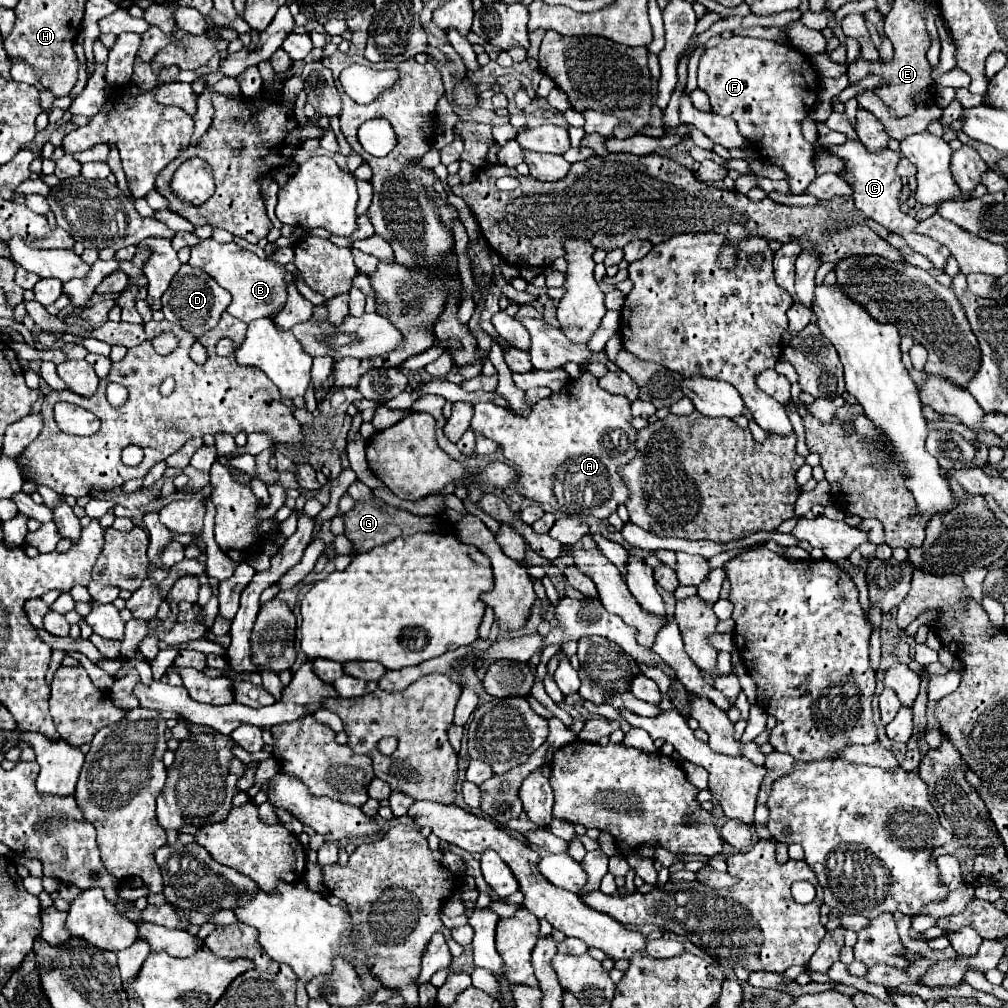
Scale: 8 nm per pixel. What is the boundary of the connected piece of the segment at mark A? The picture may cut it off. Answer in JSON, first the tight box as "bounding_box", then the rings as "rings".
{"bounding_box":[471,361,635,519],"rings":[[[587,361],[581,363],[581,375],[577,379],[569,379],[559,393],[551,393],[551,397],[541,399],[533,405],[531,413],[525,417],[513,415],[509,409],[503,409],[493,403],[477,403],[473,405],[471,427],[477,433],[483,433],[491,441],[495,441],[503,457],[517,469],[515,489],[521,497],[547,503],[557,513],[563,515],[581,515],[581,517],[597,517],[607,519],[617,505],[625,503],[629,491],[619,475],[619,467],[629,463],[635,449],[635,429],[631,425],[631,403],[625,395],[611,395],[609,391],[597,385],[597,377],[587,371]]]}

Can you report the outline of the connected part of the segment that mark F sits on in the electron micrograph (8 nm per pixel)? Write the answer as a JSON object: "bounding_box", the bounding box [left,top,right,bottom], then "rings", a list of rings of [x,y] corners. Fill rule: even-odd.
{"bounding_box":[699,35,817,195],"rings":[[[733,35],[729,39],[721,39],[717,47],[709,47],[699,61],[699,89],[709,95],[713,111],[735,119],[741,135],[757,149],[761,149],[761,157],[771,165],[779,165],[789,175],[791,193],[795,195],[805,193],[807,185],[815,179],[815,149],[813,143],[805,141],[801,123],[809,113],[809,105],[813,107],[817,101],[817,81],[817,71],[813,69],[807,55],[793,49],[791,45],[779,45],[777,41]]]}

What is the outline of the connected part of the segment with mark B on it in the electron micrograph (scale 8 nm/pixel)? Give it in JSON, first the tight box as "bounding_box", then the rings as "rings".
{"bounding_box":[189,239,287,323],"rings":[[[205,239],[191,249],[189,263],[193,267],[205,269],[223,289],[227,289],[233,295],[233,301],[227,307],[227,311],[245,323],[259,317],[271,317],[279,313],[285,305],[287,299],[287,283],[283,281],[285,269],[269,259],[259,259],[255,253],[241,249],[237,243],[223,245],[217,243],[215,239]]]}

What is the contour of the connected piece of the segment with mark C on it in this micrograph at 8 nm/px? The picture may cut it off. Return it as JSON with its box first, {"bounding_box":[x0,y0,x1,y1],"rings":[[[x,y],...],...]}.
{"bounding_box":[827,141,949,271],"rings":[[[845,141],[843,145],[827,147],[827,151],[831,151],[831,153],[835,153],[835,155],[839,155],[839,157],[845,159],[845,165],[847,165],[847,167],[845,167],[845,171],[841,173],[841,177],[853,187],[855,207],[857,207],[861,213],[865,213],[865,217],[877,221],[877,223],[883,225],[885,229],[897,231],[897,233],[907,241],[907,245],[909,245],[913,251],[917,251],[917,253],[921,253],[923,257],[927,257],[935,269],[943,271],[945,265],[947,265],[947,259],[949,259],[949,251],[947,251],[941,243],[937,243],[937,241],[933,241],[933,239],[929,239],[929,237],[925,237],[925,235],[915,233],[913,227],[917,225],[917,221],[915,221],[911,215],[907,215],[907,213],[903,213],[903,211],[899,209],[901,179],[899,179],[897,173],[895,173],[895,167],[897,167],[897,163],[899,163],[897,153],[895,153],[893,149],[885,149],[885,151],[881,151],[881,155],[873,155],[873,153],[865,151],[865,145],[859,143],[859,141]]]}

